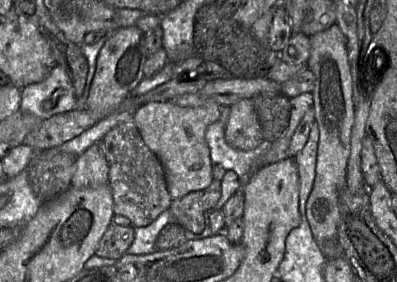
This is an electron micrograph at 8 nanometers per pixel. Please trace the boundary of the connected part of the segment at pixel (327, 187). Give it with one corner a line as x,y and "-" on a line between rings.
337,23
310,37
310,55
306,62
315,77
313,109
319,128
316,174
306,202
306,216
320,250
329,240
336,240
340,219
339,194
346,186
347,164
351,149
351,132
355,117
352,78
346,38

